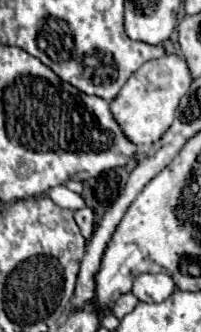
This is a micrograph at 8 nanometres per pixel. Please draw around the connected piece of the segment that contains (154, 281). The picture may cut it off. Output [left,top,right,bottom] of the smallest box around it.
[132,273,176,303]

